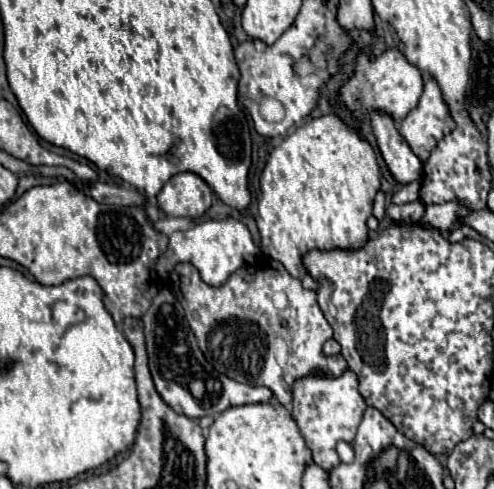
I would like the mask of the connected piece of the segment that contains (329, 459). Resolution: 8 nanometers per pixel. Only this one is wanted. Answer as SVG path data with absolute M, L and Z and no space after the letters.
M346 370L340 378L320 378L320 376L302 378L292 386L292 396L294 396L292 418L298 424L298 430L306 446L312 450L314 462L324 470L330 470L340 462L336 454L336 442L340 440L352 442L356 428L362 420L362 414L366 410L364 398L358 392L356 374Z

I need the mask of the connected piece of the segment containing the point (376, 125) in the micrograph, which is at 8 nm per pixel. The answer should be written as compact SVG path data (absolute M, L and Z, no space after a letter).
M372 112L372 128L378 140L380 154L398 184L410 184L420 180L422 162L414 156L396 130L396 122L382 112Z

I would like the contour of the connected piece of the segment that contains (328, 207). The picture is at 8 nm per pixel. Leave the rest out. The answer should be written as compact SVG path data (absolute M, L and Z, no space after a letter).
M320 116L308 120L294 134L286 136L280 146L276 146L266 162L260 180L260 200L256 208L256 224L260 232L260 250L270 258L282 262L282 266L294 276L304 278L308 274L304 266L304 256L310 250L360 250L368 240L366 220L372 216L374 196L380 190L380 168L374 150L360 134L348 128L336 116Z

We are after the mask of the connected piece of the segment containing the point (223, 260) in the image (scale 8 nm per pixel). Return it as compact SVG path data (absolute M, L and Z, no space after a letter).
M226 218L226 220L206 220L206 222L198 222L188 230L180 230L174 232L170 236L170 244L166 248L166 252L156 260L156 272L160 276L166 276L168 272L172 272L172 268L178 262L192 262L202 280L210 286L220 286L222 282L228 280L228 276L232 272L236 272L238 268L256 262L256 258L260 256L258 246L252 240L252 234L248 230L248 226L240 220L240 218Z

